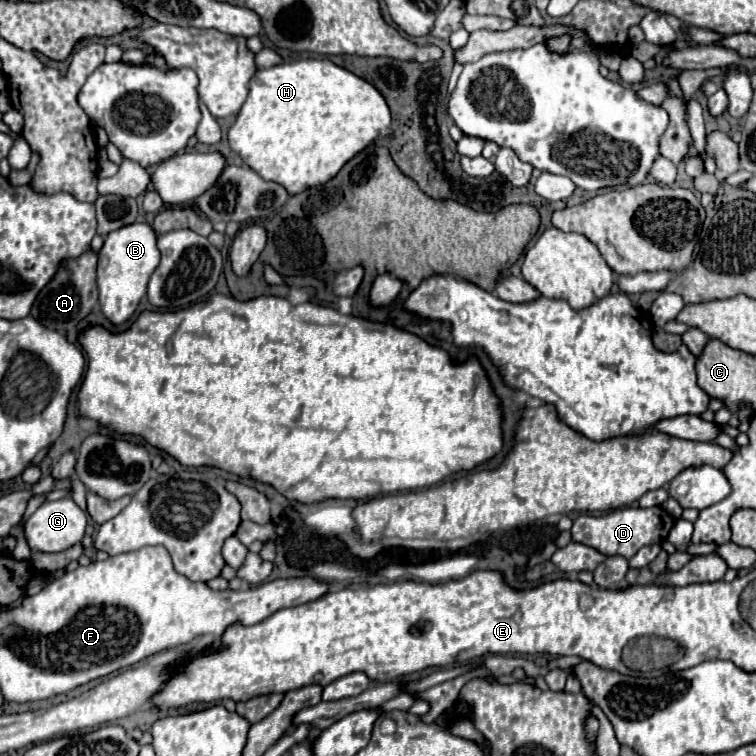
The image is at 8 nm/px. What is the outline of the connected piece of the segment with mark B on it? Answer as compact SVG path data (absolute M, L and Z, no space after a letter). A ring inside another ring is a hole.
M134 223L132 227L122 227L106 237L104 247L98 255L98 293L100 309L112 325L126 323L138 309L140 299L146 293L148 279L160 263L160 251L156 247L154 229L148 223Z

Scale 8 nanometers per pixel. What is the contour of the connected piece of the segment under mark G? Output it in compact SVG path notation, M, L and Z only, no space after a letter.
M72 497L46 501L26 521L26 539L32 551L58 553L82 541L86 523L86 513Z

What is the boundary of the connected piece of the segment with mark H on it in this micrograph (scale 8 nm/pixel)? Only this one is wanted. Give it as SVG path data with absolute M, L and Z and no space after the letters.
M309 57L258 69L248 83L248 97L228 129L228 143L242 161L262 179L280 183L288 193L302 193L308 187L330 181L352 155L368 147L376 137L390 135L390 111L374 85L334 65L327 57Z

